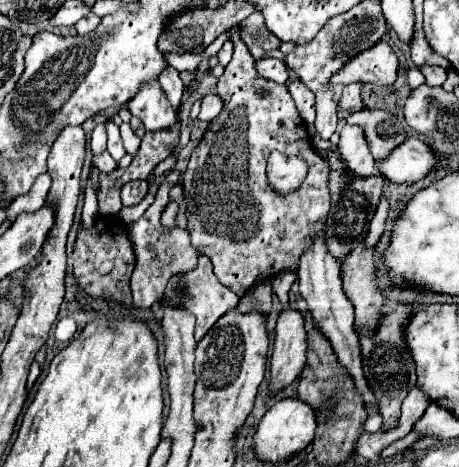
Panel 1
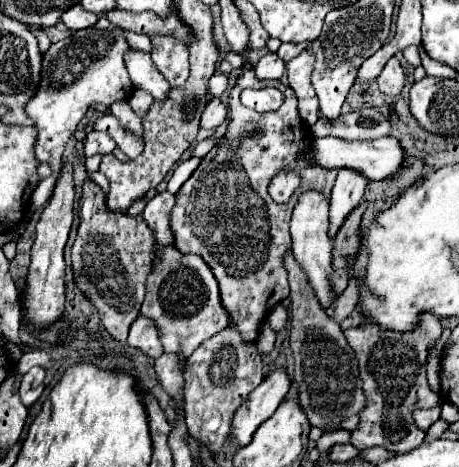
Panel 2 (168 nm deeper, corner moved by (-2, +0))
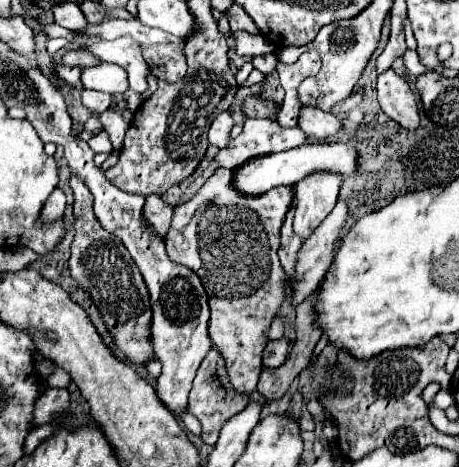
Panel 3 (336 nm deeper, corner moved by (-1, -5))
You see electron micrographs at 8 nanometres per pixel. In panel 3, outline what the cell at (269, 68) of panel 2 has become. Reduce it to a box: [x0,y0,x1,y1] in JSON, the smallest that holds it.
[253,55,277,77]

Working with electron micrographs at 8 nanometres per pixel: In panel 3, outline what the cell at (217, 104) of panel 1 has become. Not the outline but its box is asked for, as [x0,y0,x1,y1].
[209,111,233,147]

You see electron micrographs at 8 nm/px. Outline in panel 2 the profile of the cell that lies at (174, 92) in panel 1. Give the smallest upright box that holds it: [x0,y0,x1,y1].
[148,34,190,86]

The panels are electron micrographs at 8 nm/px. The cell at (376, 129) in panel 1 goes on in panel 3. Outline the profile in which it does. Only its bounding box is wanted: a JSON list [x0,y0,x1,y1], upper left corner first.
[299,107,341,139]

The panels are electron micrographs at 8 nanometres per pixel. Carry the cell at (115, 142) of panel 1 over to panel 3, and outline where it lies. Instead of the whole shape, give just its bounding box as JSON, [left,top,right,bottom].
[99,109,129,151]

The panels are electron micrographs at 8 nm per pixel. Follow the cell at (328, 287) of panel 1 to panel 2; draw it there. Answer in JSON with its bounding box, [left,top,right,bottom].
[290,190,336,308]

